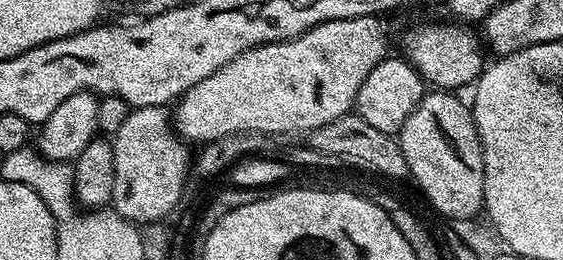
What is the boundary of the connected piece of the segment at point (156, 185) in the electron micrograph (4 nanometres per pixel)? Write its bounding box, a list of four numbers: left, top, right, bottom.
[111,105,191,227]

